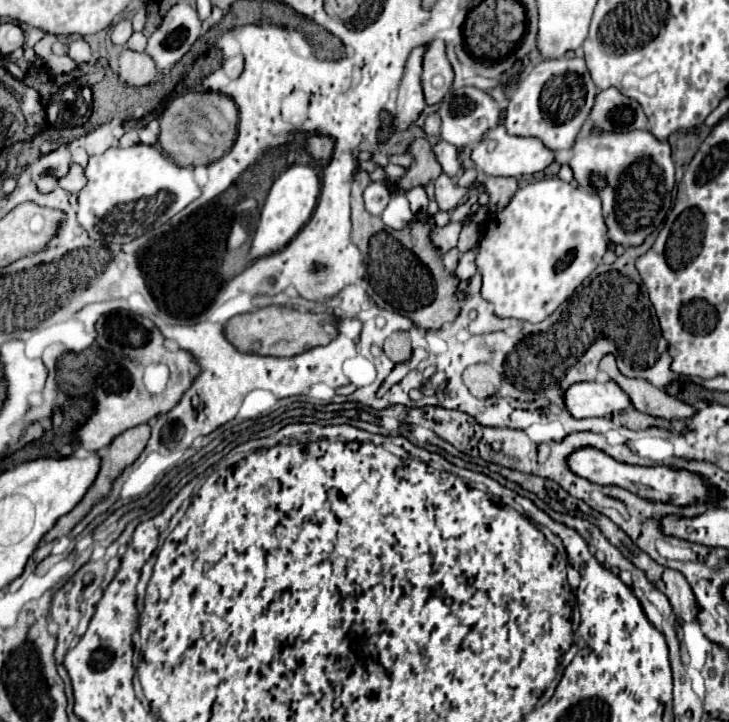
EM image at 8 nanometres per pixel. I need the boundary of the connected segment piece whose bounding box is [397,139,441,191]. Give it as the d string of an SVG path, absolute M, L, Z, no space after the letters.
M415 139L409 145L409 153L421 153L421 159L413 159L413 165L407 169L407 175L397 183L401 191L407 191L415 185L427 185L441 173L441 165L435 161L435 155L427 139Z

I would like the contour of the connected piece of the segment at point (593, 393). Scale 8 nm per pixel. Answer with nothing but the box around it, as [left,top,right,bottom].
[563,381,631,419]

